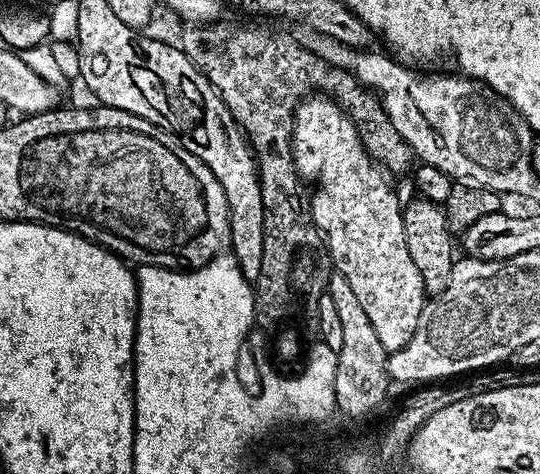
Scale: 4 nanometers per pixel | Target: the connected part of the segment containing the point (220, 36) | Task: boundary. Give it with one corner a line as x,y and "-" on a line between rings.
186,24
186,29
181,33
179,47
221,96
227,111
231,111
231,115
236,119
238,127
245,130
249,146
253,149
253,156
257,158
257,174
263,197
263,263
259,279
255,283
255,296
261,300
260,307
255,310
255,321
258,326
264,327
267,321
277,321
277,317
289,317
289,313
305,313
309,305
317,305
321,294
326,292
331,276
331,262
326,252
325,239
313,226
303,193
301,197
303,182
297,176
297,169
293,165
293,113
297,109
298,100
310,91
331,91
338,102
347,106
347,112
353,118
353,124
357,126
357,136
365,144
365,150
390,174
403,172
409,164
412,166
415,154
401,138
399,131
395,131
380,100
367,91
352,73
345,69
334,69
326,61
316,57
310,49
305,48
300,40
292,41
285,33
272,33
269,29
256,29
253,25
221,24

